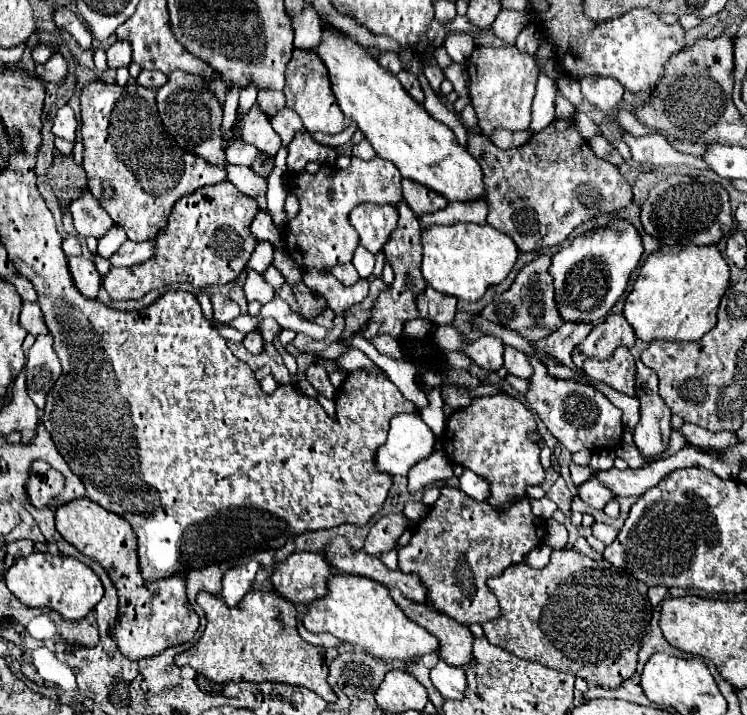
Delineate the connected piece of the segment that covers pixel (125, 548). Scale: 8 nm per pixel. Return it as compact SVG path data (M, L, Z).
M75 498L55 510L55 524L57 532L69 544L85 556L97 560L109 572L119 596L119 614L113 626L113 636L125 658L151 658L171 646L193 640L199 628L199 616L187 602L185 580L179 574L169 576L167 580L143 580L137 560L135 534L121 516L105 510L97 502L91 502L91 498Z

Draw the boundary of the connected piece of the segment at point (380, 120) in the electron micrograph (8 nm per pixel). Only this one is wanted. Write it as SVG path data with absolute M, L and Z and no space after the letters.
M325 30L323 42L317 46L331 78L343 114L357 122L379 158L389 160L403 178L419 182L449 202L471 202L485 198L483 170L477 160L461 146L449 126L435 120L423 104L415 102L401 88L395 74L383 70L357 42L337 30Z

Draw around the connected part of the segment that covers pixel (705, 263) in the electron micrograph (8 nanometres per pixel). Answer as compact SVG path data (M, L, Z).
M663 246L639 270L623 316L643 342L699 340L717 324L717 306L729 288L729 266L717 246Z

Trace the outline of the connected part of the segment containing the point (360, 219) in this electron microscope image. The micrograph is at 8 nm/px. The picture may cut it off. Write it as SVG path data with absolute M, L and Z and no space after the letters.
M359 204L359 208L351 212L349 220L359 234L359 244L371 254L377 254L397 228L397 216L399 212L395 206Z

